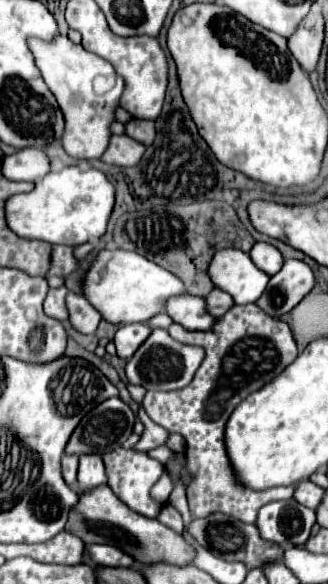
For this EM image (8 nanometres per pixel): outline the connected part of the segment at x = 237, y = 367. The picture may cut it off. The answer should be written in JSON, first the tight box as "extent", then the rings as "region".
{"extent":[143,305,297,523],"region":[[[237,305],[233,313],[217,319],[211,331],[189,331],[179,323],[169,327],[169,335],[179,343],[199,345],[205,349],[205,359],[197,369],[193,381],[179,391],[147,391],[143,397],[145,413],[169,433],[183,435],[187,443],[187,469],[195,475],[187,487],[187,501],[193,517],[207,517],[209,513],[225,513],[255,523],[257,513],[271,501],[291,499],[297,485],[273,487],[267,491],[253,491],[245,487],[227,457],[225,425],[233,409],[251,393],[273,381],[297,357],[297,343],[283,319],[269,317],[259,305]]]}

